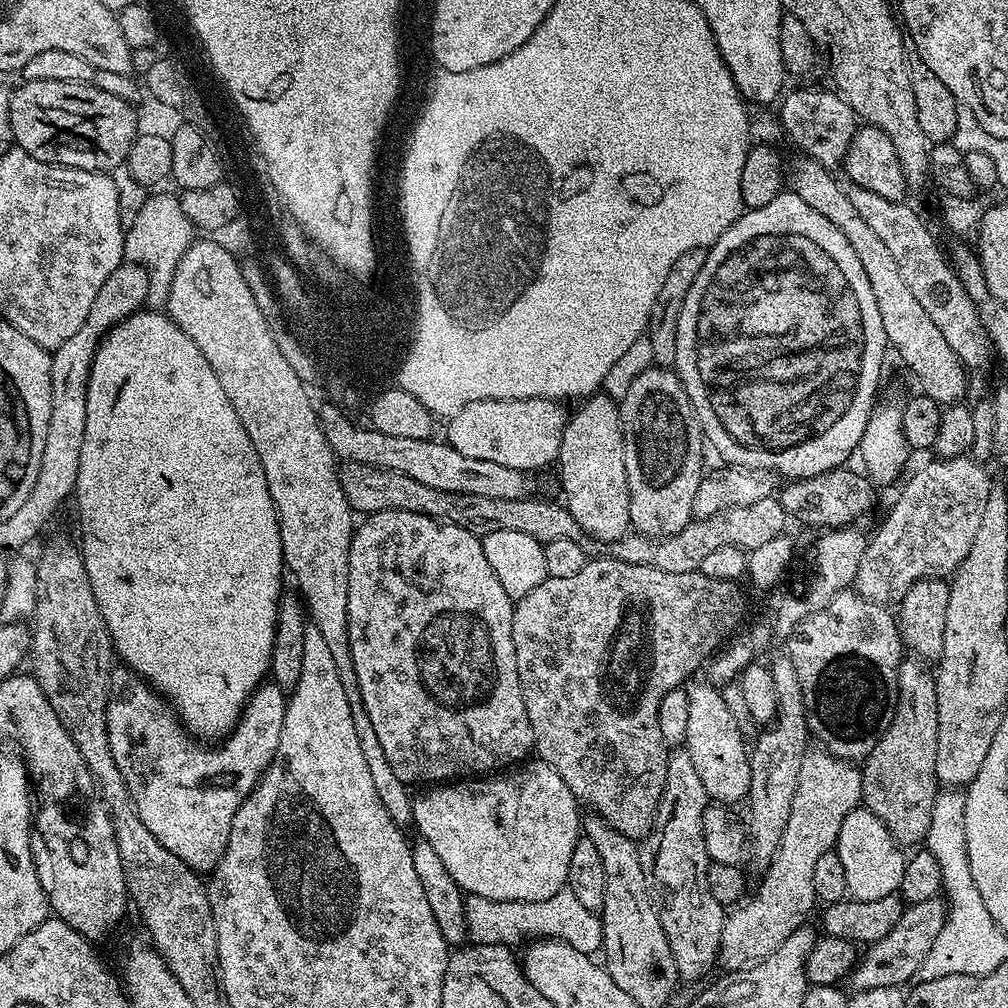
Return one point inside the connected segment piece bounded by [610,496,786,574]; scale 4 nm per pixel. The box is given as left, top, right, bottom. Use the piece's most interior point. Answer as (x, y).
(747, 527)

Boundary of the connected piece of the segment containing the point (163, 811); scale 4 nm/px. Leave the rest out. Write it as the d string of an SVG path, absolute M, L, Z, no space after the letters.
M116 666L108 675L106 738L110 738L110 754L114 754L114 762L118 770L122 770L122 778L126 778L130 798L134 798L138 818L142 818L146 830L150 830L162 847L170 850L170 854L178 857L193 872L211 874L218 866L226 850L234 814L238 814L242 802L246 802L263 778L264 771L272 765L278 750L278 738L282 738L282 718L285 714L285 689L265 682L248 700L235 728L215 746L209 746L180 723L171 704L137 672L127 666Z

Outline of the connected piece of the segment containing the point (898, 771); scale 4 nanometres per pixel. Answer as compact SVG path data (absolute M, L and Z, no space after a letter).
M919 658L901 659L899 668L896 669L896 677L898 678L898 694L896 695L896 709L894 710L894 718L890 722L890 726L886 730L886 734L882 734L882 738L878 738L878 746L874 746L874 750L870 750L870 754L862 762L862 794L864 795L862 804L878 817L886 826L886 830L890 830L890 834L895 838L897 844L907 846L907 844L919 845L924 839L924 835L930 830L930 814L934 810L934 802L938 791L938 781L936 779L936 771L934 770L934 758L938 758L938 698L936 697L936 677L930 671L929 665Z

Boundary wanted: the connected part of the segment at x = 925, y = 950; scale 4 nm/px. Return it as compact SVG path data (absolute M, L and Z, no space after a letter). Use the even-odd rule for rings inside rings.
M940 896L907 905L894 925L894 930L890 930L886 938L878 938L878 942L863 949L862 955L856 961L856 967L850 973L851 991L855 993L875 987L900 988L907 985L915 977L922 962L926 962L926 954L930 954L930 946L934 946L934 938L942 934L942 926L947 920L948 905Z

